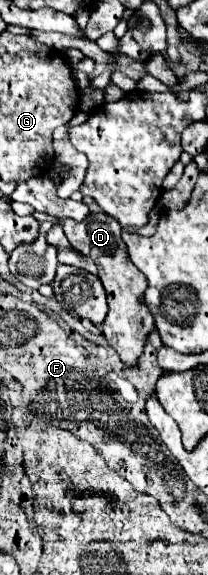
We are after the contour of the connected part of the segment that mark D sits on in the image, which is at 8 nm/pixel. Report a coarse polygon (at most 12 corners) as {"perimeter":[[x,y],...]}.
{"perimeter":[[104,212],[64,220],[70,244],[98,266],[108,294],[102,334],[136,364],[154,330],[146,276],[122,226]]}

